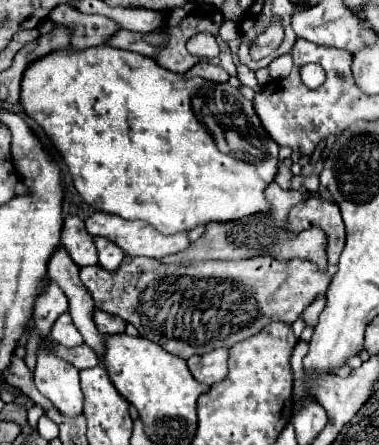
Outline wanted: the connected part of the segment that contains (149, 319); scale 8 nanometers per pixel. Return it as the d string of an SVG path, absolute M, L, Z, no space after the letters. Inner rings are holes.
M310 195L308 201L302 201L292 207L290 217L292 235L298 235L312 227L320 227L326 233L326 257L328 257L326 269L320 269L312 261L300 257L294 257L290 261L278 261L270 255L258 255L240 261L196 261L188 265L162 265L146 257L126 255L116 273L108 273L106 269L100 269L100 265L94 265L88 269L80 269L80 279L84 287L90 291L96 309L116 315L126 323L132 323L140 331L140 337L158 343L162 349L176 357L190 359L192 355L204 355L220 347L234 347L236 343L260 333L266 325L274 321L292 325L312 301L326 295L326 289L332 283L332 277L336 275L338 257L344 249L344 223L338 205L328 199Z

